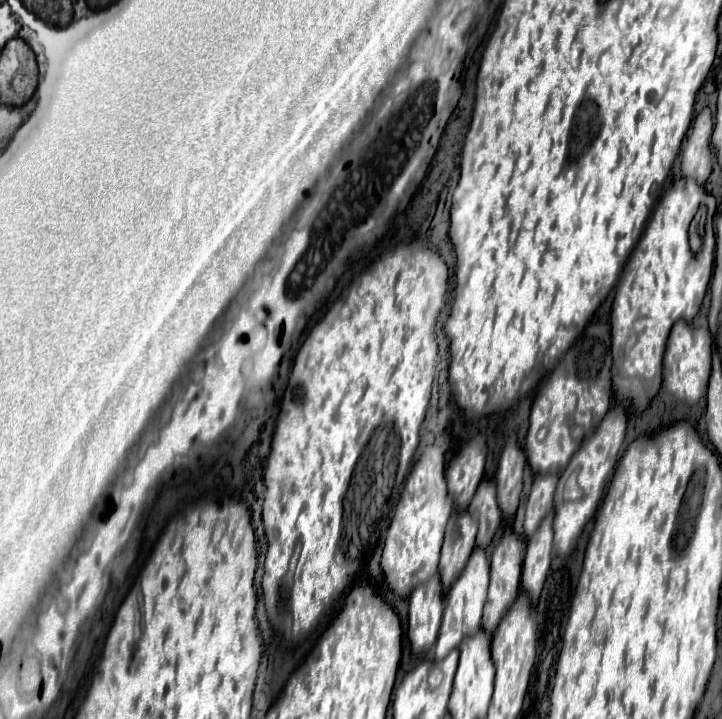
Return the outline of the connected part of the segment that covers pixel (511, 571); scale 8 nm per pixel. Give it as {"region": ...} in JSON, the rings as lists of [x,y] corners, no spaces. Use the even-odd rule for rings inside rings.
{"region":[[[504,533],[492,553],[490,591],[484,607],[484,631],[492,637],[500,619],[518,597],[524,543],[514,533]]]}

